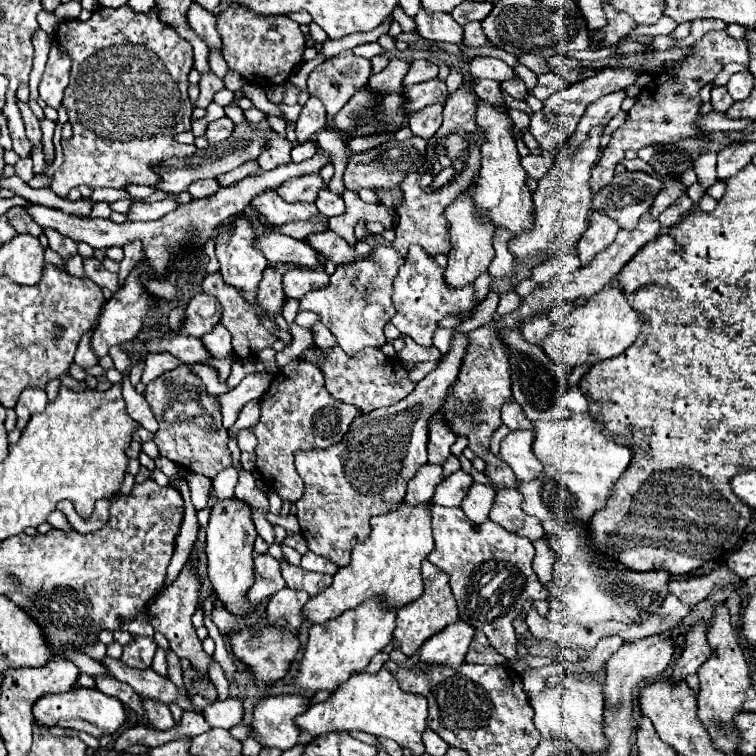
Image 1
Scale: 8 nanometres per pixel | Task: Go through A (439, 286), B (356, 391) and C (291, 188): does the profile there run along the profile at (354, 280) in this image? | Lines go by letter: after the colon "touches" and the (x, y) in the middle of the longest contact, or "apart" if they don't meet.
A: touches (392, 290)
B: touches (358, 351)
C: apart

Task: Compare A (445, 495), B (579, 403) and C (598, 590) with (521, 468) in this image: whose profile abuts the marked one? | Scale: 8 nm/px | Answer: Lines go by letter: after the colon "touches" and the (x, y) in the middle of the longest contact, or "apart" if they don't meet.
A: apart
B: apart
C: touches (537, 459)

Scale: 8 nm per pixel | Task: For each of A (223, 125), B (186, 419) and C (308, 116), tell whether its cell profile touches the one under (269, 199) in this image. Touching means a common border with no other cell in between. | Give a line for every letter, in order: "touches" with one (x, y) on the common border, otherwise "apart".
A: apart
B: apart
C: apart

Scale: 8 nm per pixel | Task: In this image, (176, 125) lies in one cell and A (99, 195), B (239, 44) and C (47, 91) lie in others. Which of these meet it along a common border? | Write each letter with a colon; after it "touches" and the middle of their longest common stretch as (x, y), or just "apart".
A: touches (108, 187)
B: apart
C: touches (70, 63)

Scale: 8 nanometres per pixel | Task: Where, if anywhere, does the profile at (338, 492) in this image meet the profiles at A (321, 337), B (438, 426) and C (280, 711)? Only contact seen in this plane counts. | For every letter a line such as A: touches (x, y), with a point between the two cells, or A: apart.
A: apart
B: touches (427, 437)
C: apart

